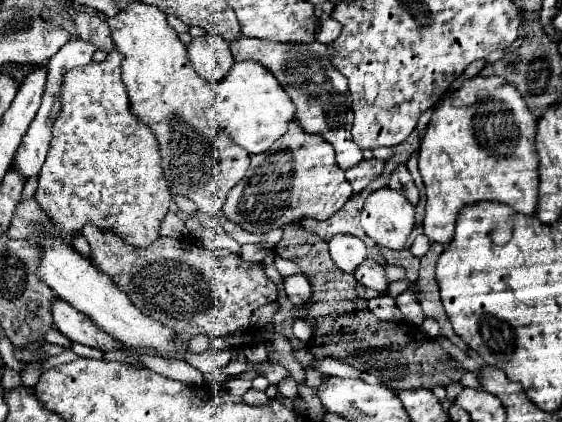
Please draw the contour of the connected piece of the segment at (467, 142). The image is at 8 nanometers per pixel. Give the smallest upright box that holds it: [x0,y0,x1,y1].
[418,77,538,245]

